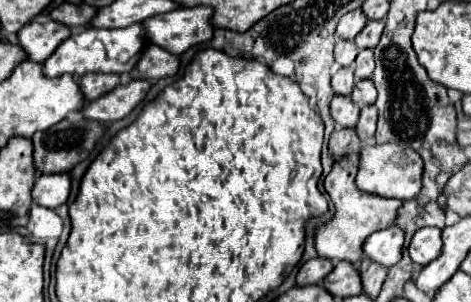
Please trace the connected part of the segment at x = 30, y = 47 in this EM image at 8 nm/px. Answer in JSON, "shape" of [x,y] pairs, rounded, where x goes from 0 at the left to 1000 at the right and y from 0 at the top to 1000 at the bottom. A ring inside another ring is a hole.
{"shape":[[[68,70],[64,83],[51,83],[42,103],[38,103],[38,129],[42,129],[42,149],[51,156],[59,195],[68,202],[98,202],[98,189],[106,189],[106,175],[115,175],[115,162],[140,136],[149,123],[149,89],[140,89],[136,76],[123,76],[123,70]]]}

